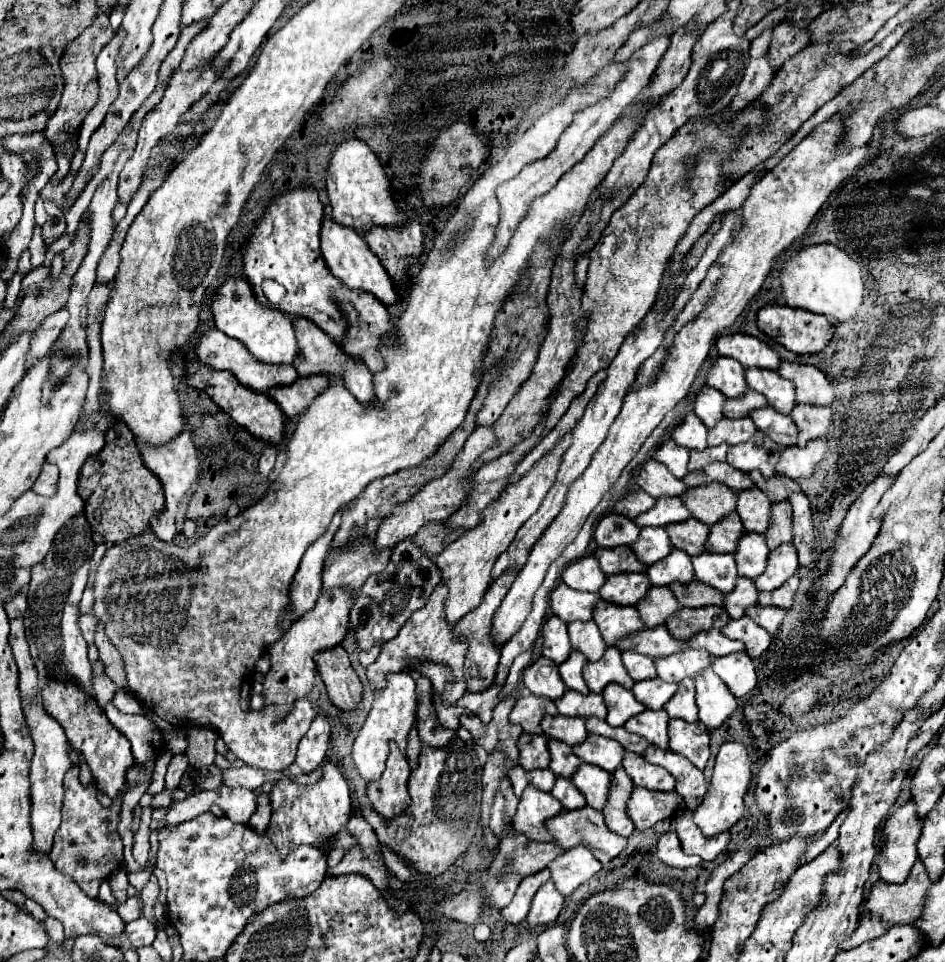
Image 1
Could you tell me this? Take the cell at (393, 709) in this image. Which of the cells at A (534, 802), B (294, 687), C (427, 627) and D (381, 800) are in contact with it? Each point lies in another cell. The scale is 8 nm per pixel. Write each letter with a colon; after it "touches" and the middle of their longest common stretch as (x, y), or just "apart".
A: apart
B: apart
C: touches (387, 675)
D: touches (387, 759)

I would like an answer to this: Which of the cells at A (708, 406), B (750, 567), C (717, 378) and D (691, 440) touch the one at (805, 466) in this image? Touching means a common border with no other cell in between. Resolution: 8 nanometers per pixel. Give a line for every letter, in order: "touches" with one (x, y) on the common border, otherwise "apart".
A: apart
B: apart
C: apart
D: apart

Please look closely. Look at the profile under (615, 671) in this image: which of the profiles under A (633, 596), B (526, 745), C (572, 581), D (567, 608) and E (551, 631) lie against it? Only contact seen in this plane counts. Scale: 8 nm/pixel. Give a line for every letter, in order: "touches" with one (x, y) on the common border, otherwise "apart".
A: apart
B: apart
C: apart
D: apart
E: apart

